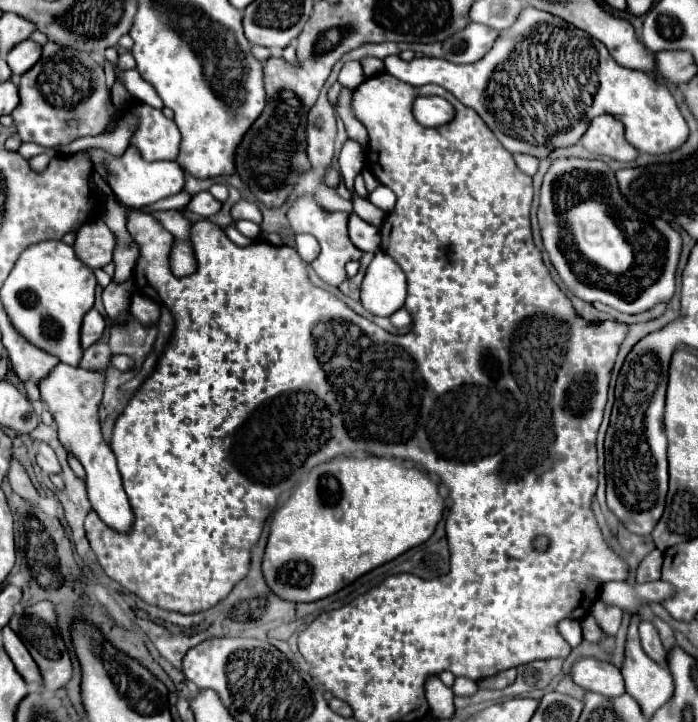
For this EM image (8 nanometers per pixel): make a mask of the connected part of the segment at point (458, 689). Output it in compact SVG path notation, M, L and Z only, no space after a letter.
M457 677L451 689L453 689L455 695L469 697L469 695L475 695L475 693L477 693L479 685L477 685L477 681L473 681L473 679L469 679L469 677Z

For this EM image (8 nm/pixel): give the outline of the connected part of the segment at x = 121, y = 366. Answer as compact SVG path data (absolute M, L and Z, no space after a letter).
M111 355L109 365L115 367L115 369L119 369L119 371L127 371L129 367L133 367L133 359L127 357L127 355Z

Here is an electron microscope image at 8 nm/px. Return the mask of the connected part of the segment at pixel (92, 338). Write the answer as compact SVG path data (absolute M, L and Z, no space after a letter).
M91 309L83 318L83 327L81 327L81 345L83 349L91 347L93 343L97 343L104 334L106 321L104 317L97 311Z

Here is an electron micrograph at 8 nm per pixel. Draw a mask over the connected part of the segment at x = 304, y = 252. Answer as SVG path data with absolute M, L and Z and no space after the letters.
M297 235L297 248L295 244L295 251L299 251L299 255L307 263L311 263L317 257L317 253L319 253L319 245L317 245L317 241L311 235Z

